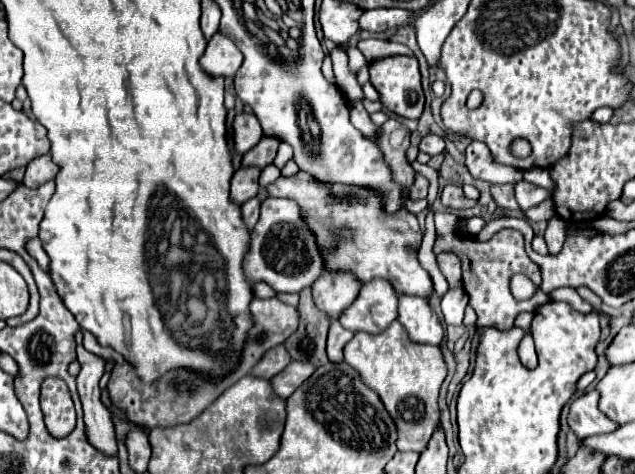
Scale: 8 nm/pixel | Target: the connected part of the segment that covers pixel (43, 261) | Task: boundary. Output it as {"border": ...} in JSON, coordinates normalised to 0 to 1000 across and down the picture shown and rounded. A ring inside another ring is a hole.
{"border":[[[61,502],[49,504],[43,511],[41,525],[44,534],[60,553],[63,563],[77,576],[79,546],[66,521]]]}

